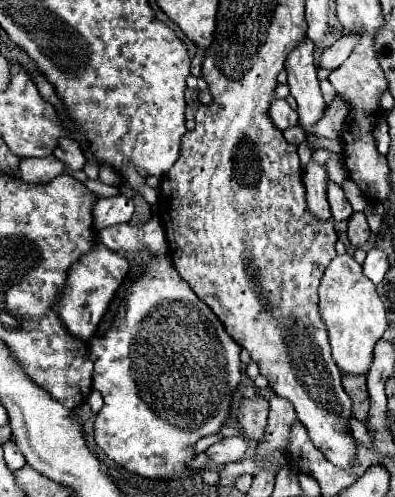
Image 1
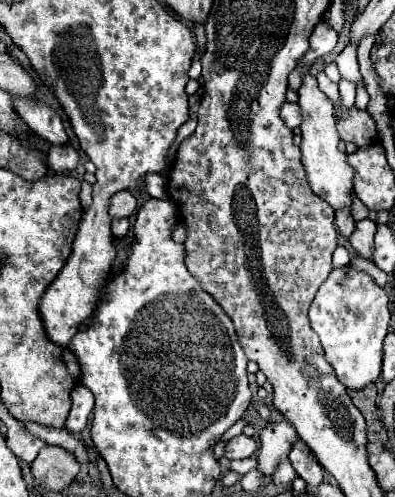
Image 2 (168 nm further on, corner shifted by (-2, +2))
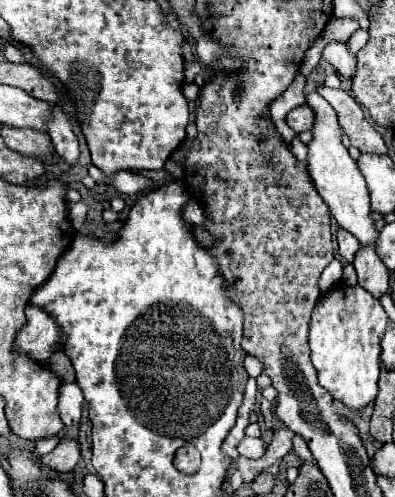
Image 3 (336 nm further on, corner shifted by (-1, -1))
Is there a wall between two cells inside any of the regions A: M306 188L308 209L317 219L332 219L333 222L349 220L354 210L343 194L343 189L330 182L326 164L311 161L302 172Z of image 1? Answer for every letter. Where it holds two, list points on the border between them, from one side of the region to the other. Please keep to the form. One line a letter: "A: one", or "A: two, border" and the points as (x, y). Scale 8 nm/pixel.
A: two, border (330, 182), (326, 189), (326, 199), (332, 217)

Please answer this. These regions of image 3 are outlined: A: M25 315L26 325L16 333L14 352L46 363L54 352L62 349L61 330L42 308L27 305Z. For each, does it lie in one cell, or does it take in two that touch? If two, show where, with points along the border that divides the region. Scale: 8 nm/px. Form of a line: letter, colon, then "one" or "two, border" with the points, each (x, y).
A: one

